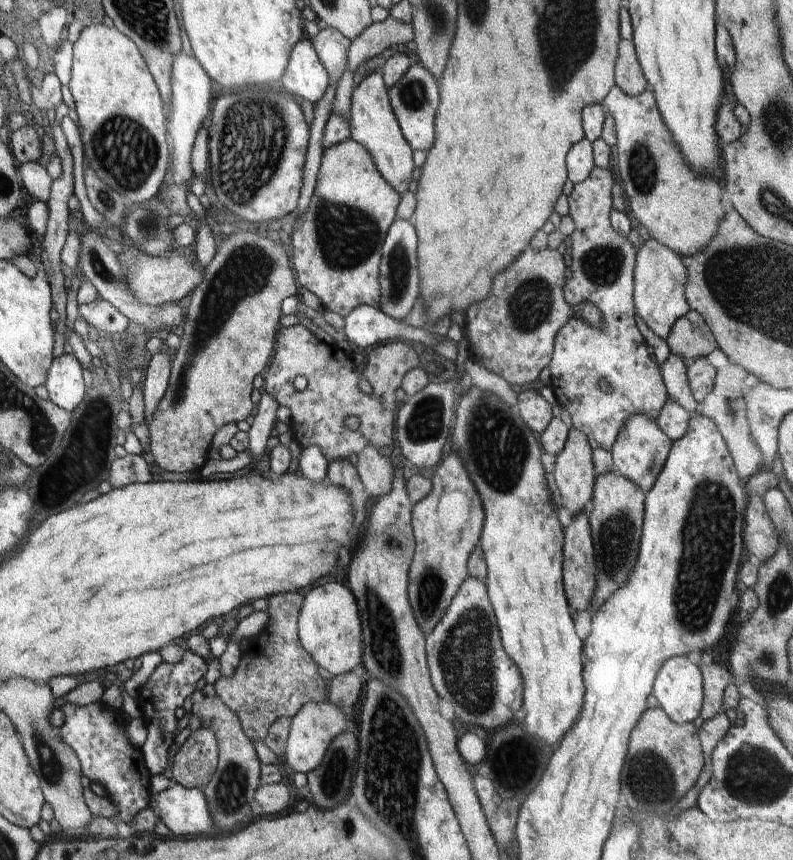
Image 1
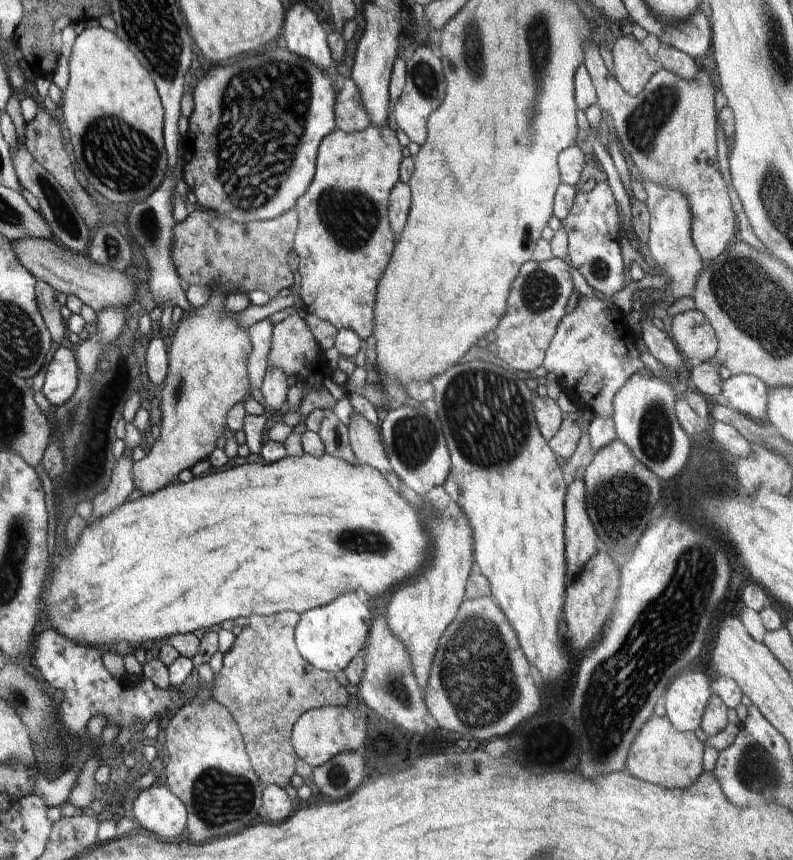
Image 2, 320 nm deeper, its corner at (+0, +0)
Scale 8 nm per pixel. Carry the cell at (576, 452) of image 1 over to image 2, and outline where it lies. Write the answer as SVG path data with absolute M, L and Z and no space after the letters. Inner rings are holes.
M577 476L568 484L565 496L565 541L567 587L598 552L597 534L587 513L585 481Z

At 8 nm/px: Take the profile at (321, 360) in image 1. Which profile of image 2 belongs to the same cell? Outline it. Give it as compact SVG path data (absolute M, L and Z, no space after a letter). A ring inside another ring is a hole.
M298 312L290 314L273 326L268 365L282 369L287 378L294 376L297 380L296 384L300 382L303 385L304 396L309 390L322 387L326 376L334 374L326 363L324 350L320 348L306 321L300 318Z

